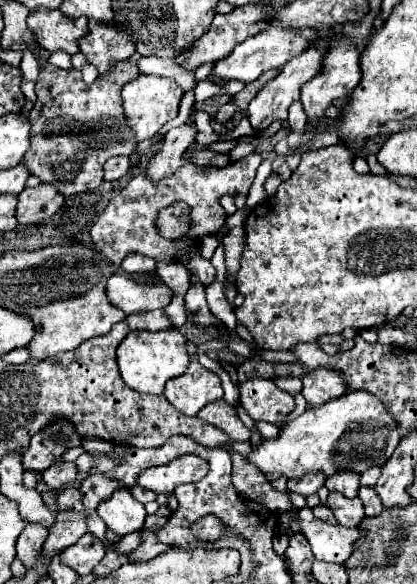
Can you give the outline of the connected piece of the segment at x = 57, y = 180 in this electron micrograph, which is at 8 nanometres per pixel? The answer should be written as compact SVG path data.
M125 61L117 63L107 71L107 75L99 75L95 83L87 85L81 79L81 71L77 69L57 69L53 65L43 65L39 71L39 77L35 81L35 93L37 101L29 113L31 119L31 149L23 157L23 165L31 171L31 175L37 175L43 183L53 183L57 191L63 197L77 195L83 191L93 191L103 183L103 165L107 159L115 155L131 157L137 153L137 139L131 135L131 129L127 127L127 121L123 119L123 99L121 99L121 87L133 79L139 77L137 65Z

